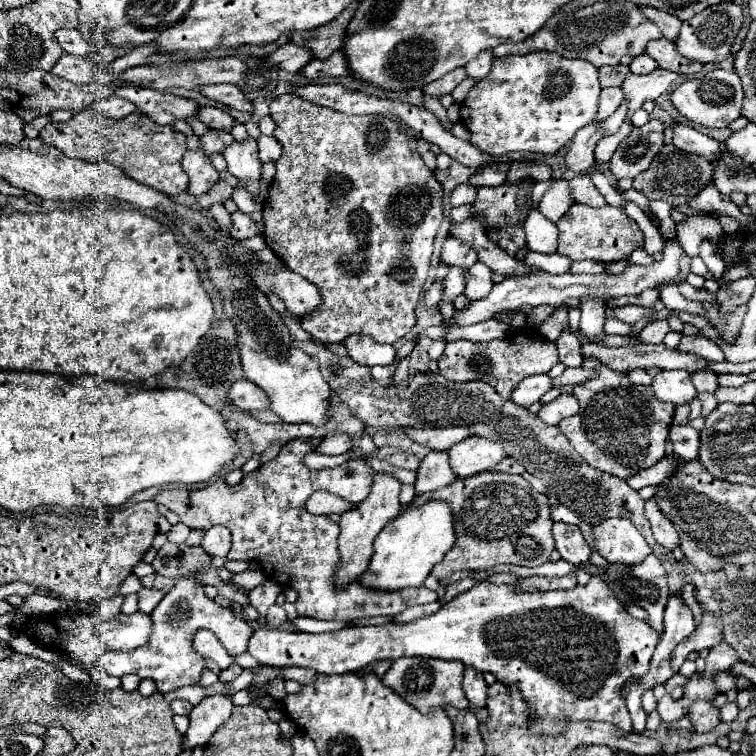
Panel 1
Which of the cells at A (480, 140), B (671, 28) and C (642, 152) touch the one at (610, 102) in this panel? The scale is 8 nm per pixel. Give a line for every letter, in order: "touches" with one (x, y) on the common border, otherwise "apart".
A: touches (598, 104)
B: apart
C: apart

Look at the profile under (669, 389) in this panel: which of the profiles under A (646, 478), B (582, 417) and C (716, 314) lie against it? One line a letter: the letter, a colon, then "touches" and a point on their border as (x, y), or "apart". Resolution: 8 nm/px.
A: apart
B: touches (660, 399)
C: apart

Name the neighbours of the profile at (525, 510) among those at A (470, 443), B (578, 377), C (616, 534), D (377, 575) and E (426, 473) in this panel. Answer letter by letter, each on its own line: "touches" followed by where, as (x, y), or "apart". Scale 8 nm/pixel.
A: touches (474, 475)
B: apart
C: apart
D: touches (453, 525)
E: touches (439, 488)

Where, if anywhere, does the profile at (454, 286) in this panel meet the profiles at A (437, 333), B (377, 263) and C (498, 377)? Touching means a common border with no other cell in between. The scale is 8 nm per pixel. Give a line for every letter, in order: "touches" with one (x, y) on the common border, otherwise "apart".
A: apart
B: apart
C: apart

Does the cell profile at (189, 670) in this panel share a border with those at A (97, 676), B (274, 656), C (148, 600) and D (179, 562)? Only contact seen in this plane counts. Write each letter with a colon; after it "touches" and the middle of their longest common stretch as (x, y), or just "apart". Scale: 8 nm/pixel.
A: touches (107, 672)
B: touches (248, 641)
C: touches (158, 605)
D: touches (183, 576)

